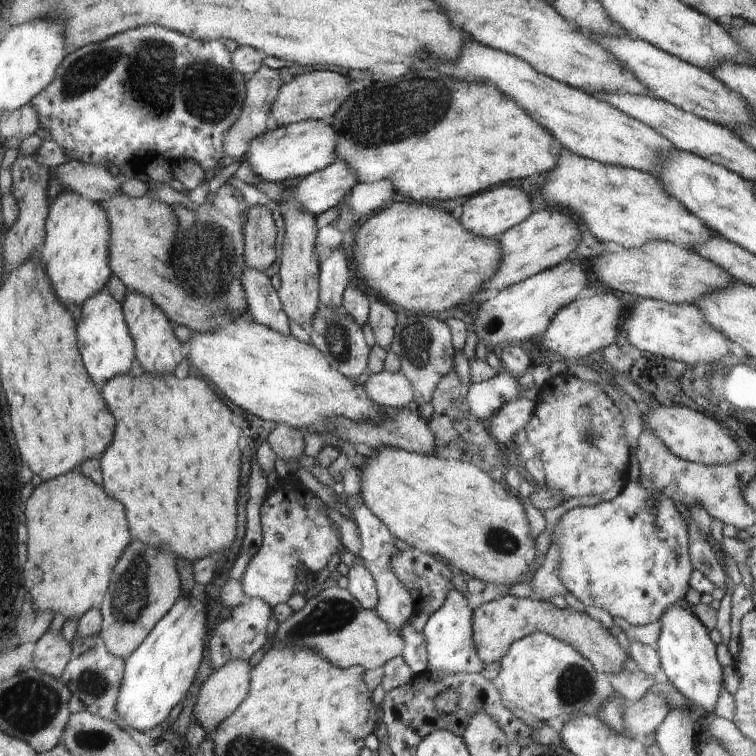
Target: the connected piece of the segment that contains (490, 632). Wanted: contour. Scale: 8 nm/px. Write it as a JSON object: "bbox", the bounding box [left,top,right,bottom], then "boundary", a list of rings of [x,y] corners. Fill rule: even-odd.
{"bbox":[475,595,631,672],"boundary":[[[506,595],[485,602],[475,610],[475,647],[485,665],[503,659],[510,651],[512,643],[532,633],[553,636],[556,640],[571,644],[572,648],[587,657],[600,672],[622,672],[622,664],[631,658],[620,648],[610,629],[604,628],[586,613],[577,612],[570,607],[559,609],[551,602]]]}

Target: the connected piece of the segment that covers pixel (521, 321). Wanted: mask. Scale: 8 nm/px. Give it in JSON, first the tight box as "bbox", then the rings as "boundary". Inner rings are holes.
{"bbox":[473,260,588,352],"boundary":[[[584,260],[568,261],[483,297],[473,326],[479,341],[486,343],[488,352],[496,352],[498,344],[511,346],[516,342],[522,345],[540,334],[543,335],[558,312],[572,303],[582,290],[586,290],[586,267],[588,262]]]}

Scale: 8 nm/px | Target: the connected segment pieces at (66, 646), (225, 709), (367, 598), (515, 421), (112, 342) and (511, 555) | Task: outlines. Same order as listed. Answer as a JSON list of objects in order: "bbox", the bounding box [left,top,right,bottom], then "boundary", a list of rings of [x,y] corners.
[{"bbox":[35,630,74,677],"boundary":[[[49,630],[38,642],[35,650],[35,666],[38,670],[58,677],[64,676],[74,656],[74,640],[66,640],[62,631]]]},{"bbox":[197,659,252,733],"boundary":[[[234,659],[226,661],[226,664],[218,667],[208,677],[201,690],[200,700],[197,704],[197,715],[198,722],[202,723],[209,733],[214,732],[215,728],[227,716],[230,716],[246,698],[249,693],[252,669],[248,659]]]},{"bbox":[347,556,378,609],"boundary":[[[356,556],[347,576],[349,583],[347,589],[356,597],[365,609],[374,609],[378,604],[378,593],[374,577],[366,568],[363,560]]]},{"bbox":[490,398,535,445],"boundary":[[[516,398],[503,405],[497,420],[492,423],[490,431],[492,436],[502,445],[506,445],[510,438],[526,427],[530,418],[534,416],[535,402],[526,398]]]},{"bbox":[79,288,137,382],"boundary":[[[104,288],[98,296],[86,302],[82,310],[82,318],[79,321],[79,340],[82,356],[88,364],[88,370],[92,372],[92,378],[100,382],[108,382],[120,374],[130,373],[132,362],[137,358],[135,336],[128,326],[128,319],[124,314],[124,304],[116,300],[116,296]]]},{"bbox":[360,446,536,587],"boundary":[[[384,446],[380,449],[372,450],[372,454],[367,456],[369,461],[366,467],[362,467],[362,482],[360,496],[363,501],[371,508],[377,517],[391,530],[394,536],[408,544],[412,548],[417,548],[422,552],[426,552],[436,557],[440,561],[447,563],[455,572],[465,573],[470,577],[479,578],[482,582],[492,582],[494,584],[504,584],[512,587],[520,580],[523,580],[528,572],[533,575],[534,558],[536,558],[536,548],[534,548],[534,538],[530,534],[530,526],[528,526],[528,518],[524,508],[520,506],[520,500],[516,496],[512,496],[510,492],[506,492],[502,488],[502,483],[491,480],[487,473],[484,473],[478,465],[470,462],[456,461],[454,458],[448,460],[435,458],[433,455],[424,455],[414,452],[406,452],[402,448],[392,448],[392,446]]]}]

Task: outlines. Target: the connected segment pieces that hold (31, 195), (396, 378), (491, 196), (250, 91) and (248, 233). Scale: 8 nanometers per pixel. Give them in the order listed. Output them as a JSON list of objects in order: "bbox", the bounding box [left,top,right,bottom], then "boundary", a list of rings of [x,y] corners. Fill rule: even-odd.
[{"bbox":[5,154,52,272],"boundary":[[[24,154],[19,156],[12,166],[13,189],[11,193],[19,201],[20,217],[18,222],[8,230],[5,243],[6,270],[14,272],[18,266],[24,266],[28,258],[34,258],[34,252],[45,247],[47,234],[47,223],[51,212],[50,190],[52,169],[36,160],[36,155]]]},{"bbox":[362,372,414,410],"boundary":[[[380,372],[371,375],[362,385],[370,400],[384,410],[413,408],[414,390],[412,384],[401,372]]]},{"bbox":[459,186,533,239],"boundary":[[[510,186],[492,188],[492,192],[480,192],[480,196],[471,196],[462,208],[463,214],[459,219],[464,224],[464,228],[476,232],[478,236],[491,239],[498,238],[503,232],[522,223],[524,218],[528,218],[533,213],[530,196],[520,188],[510,188]]]},{"bbox":[223,66,283,159],"boundary":[[[261,66],[261,68],[248,80],[247,99],[244,100],[243,111],[240,112],[239,119],[235,124],[232,124],[231,131],[228,132],[226,142],[223,144],[224,156],[237,159],[244,157],[252,138],[260,138],[264,132],[272,131],[277,128],[274,118],[270,116],[270,106],[276,100],[276,94],[280,91],[283,81],[278,76],[275,69],[268,68],[268,66]]]},{"bbox":[244,204,276,272],"boundary":[[[267,204],[247,206],[244,222],[245,258],[248,268],[265,272],[276,260],[276,224]]]}]

